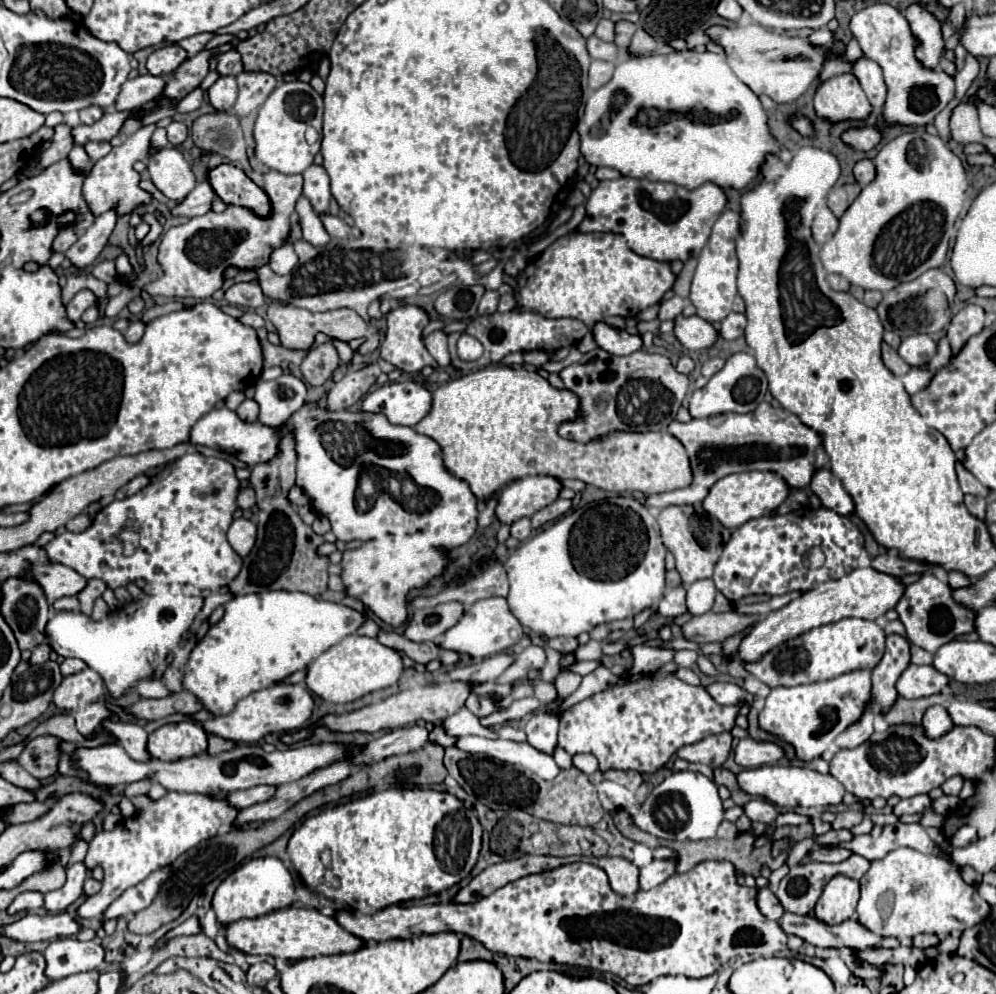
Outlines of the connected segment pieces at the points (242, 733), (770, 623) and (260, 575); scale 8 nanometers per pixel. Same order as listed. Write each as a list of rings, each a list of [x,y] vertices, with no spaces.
[[[278,683],[270,685],[246,699],[240,699],[230,715],[220,715],[210,721],[204,721],[202,727],[206,733],[216,733],[224,739],[232,739],[236,743],[258,743],[268,733],[288,733],[306,725],[314,709],[314,699],[304,685],[288,685]]]
[[[872,567],[854,569],[852,573],[844,575],[842,579],[828,581],[828,583],[824,583],[824,585],[812,589],[812,591],[806,591],[798,599],[784,605],[782,609],[772,611],[758,625],[754,625],[748,635],[742,637],[738,651],[732,653],[728,659],[736,659],[740,663],[754,663],[754,661],[762,659],[762,655],[766,655],[776,645],[780,645],[788,639],[794,639],[794,637],[798,637],[798,635],[802,635],[802,633],[806,633],[814,627],[828,625],[828,623],[840,621],[844,617],[860,617],[860,619],[876,621],[888,609],[896,607],[898,599],[902,597],[902,591],[904,591],[904,585],[892,575],[878,573]]]
[[[282,431],[278,453],[274,455],[274,459],[252,467],[250,485],[256,491],[258,503],[258,539],[254,549],[244,557],[242,571],[228,587],[234,595],[248,595],[276,589],[302,591],[308,595],[316,593],[322,595],[328,591],[330,561],[322,561],[322,557],[318,555],[318,547],[324,543],[324,539],[316,535],[312,527],[298,517],[298,513],[292,509],[288,501],[288,489],[294,487],[294,479],[296,479],[294,433]]]

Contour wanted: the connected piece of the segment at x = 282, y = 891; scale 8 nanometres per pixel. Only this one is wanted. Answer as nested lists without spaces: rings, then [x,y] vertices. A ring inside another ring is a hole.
[[[258,857],[244,863],[240,869],[230,873],[214,893],[212,909],[216,911],[216,919],[220,925],[230,925],[238,919],[254,919],[262,917],[270,911],[278,911],[290,907],[294,903],[294,879],[284,863],[276,857]]]

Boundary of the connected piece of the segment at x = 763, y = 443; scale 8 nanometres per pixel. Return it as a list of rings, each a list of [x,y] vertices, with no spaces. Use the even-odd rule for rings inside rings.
[[[760,403],[758,409],[746,415],[728,413],[726,421],[720,425],[712,425],[710,419],[692,419],[688,423],[674,421],[670,423],[668,433],[672,433],[686,447],[688,457],[692,461],[694,481],[686,489],[648,497],[646,505],[652,507],[700,503],[718,479],[742,471],[776,471],[790,487],[802,489],[810,483],[816,465],[828,465],[828,455],[824,451],[822,437],[814,429],[806,427],[794,413],[782,407],[774,409],[770,403]]]

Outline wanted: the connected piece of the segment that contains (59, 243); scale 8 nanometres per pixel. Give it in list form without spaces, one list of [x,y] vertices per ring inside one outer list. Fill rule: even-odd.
[[[62,229],[62,231],[56,235],[54,243],[52,243],[52,251],[54,251],[54,253],[66,253],[66,251],[76,243],[76,239],[78,239],[76,231],[72,231],[72,229]]]

